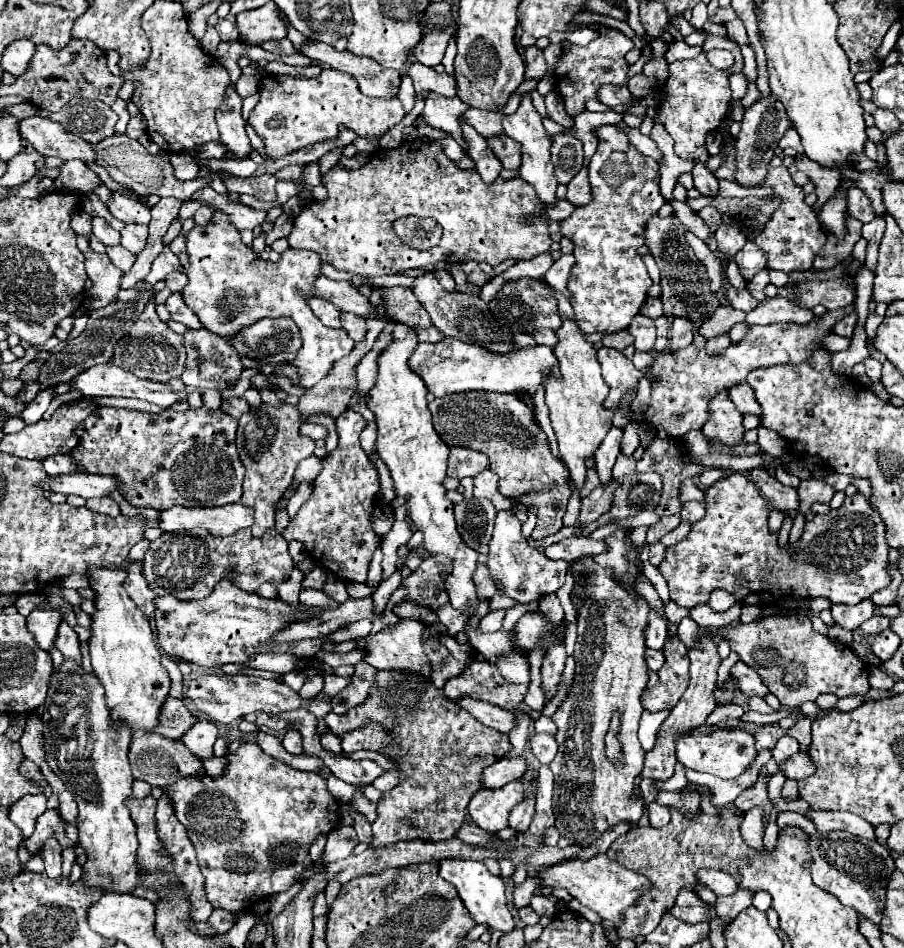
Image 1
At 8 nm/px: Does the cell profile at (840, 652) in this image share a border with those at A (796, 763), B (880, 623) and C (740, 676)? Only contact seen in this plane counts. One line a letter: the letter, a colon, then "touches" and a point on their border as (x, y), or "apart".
A: apart
B: apart
C: touches (757, 674)

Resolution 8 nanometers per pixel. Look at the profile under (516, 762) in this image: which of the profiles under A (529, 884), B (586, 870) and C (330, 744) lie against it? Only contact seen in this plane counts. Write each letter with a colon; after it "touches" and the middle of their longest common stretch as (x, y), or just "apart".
A: apart
B: apart
C: apart

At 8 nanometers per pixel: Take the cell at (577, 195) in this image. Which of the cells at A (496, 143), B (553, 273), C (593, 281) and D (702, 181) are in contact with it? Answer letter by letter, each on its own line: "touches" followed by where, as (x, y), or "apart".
A: apart
B: apart
C: touches (588, 188)
D: apart

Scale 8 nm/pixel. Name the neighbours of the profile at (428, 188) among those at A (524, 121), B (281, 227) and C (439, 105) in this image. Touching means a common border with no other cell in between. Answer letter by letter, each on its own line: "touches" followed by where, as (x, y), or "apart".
A: touches (532, 188)
B: touches (291, 227)
C: touches (462, 169)

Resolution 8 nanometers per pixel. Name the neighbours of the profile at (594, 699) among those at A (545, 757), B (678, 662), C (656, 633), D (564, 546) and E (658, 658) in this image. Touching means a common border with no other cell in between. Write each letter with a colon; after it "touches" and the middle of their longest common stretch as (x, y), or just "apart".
A: touches (556, 751)
B: touches (640, 699)
C: touches (646, 629)
D: touches (581, 557)
E: touches (645, 660)

